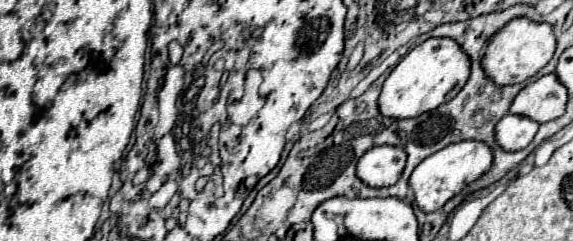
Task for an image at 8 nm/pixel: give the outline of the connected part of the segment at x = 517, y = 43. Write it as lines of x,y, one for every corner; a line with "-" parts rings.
529,19
509,21
489,43
483,59
483,69
497,85
515,85
531,79
541,71
555,53
555,35
549,23
533,23

